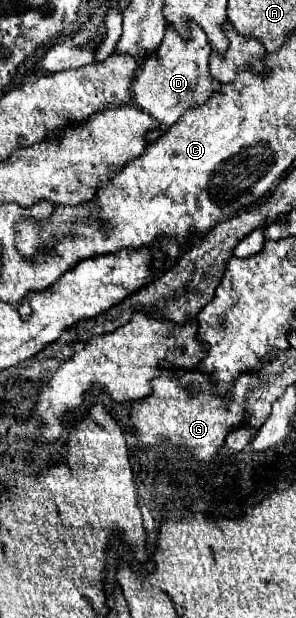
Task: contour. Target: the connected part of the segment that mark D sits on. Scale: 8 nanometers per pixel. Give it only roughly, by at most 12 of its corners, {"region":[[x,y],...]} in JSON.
{"region":[[167,29],[131,81],[129,105],[159,139],[213,93],[207,37]]}

